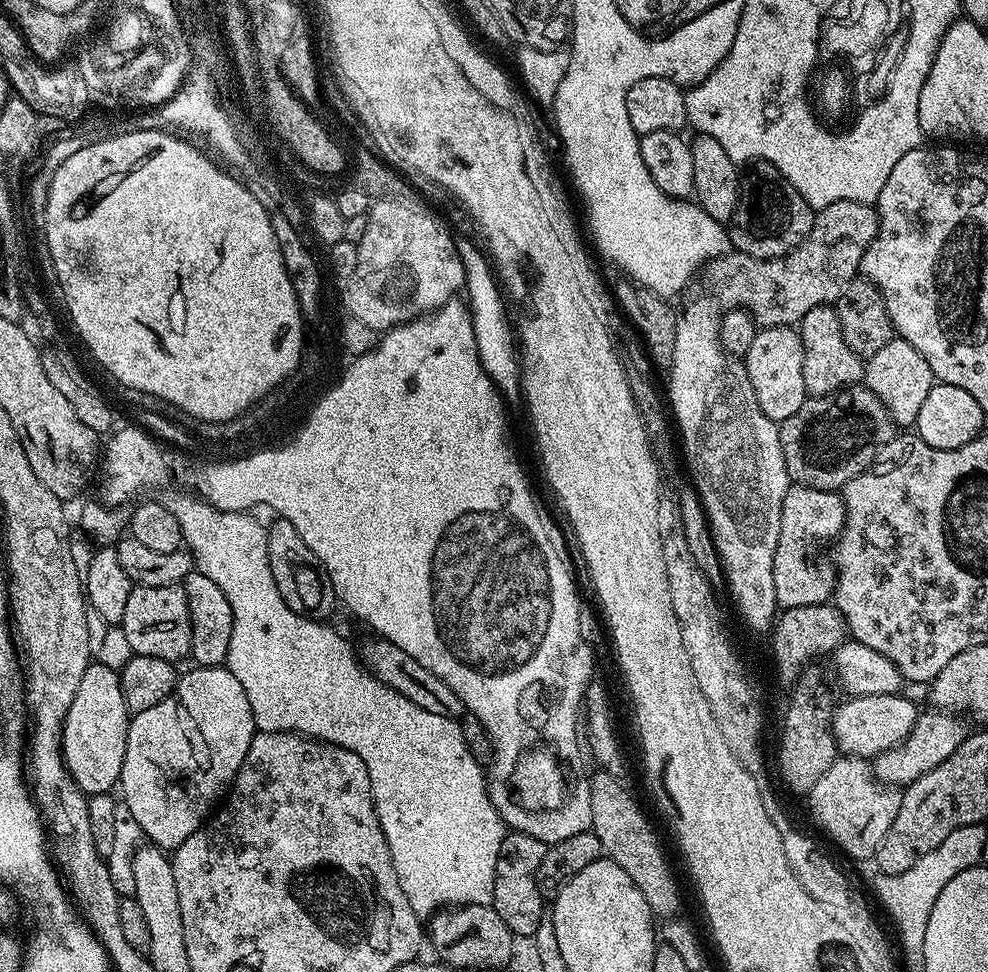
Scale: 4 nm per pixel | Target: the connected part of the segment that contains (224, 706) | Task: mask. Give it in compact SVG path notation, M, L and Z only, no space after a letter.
M192 666L185 676L183 673L177 679L172 693L162 698L158 706L135 713L128 721L126 758L122 762L118 792L124 795L121 796L122 803L128 807L130 814L134 814L134 822L138 822L141 833L147 839L149 836L152 839L149 841L157 848L175 850L182 846L182 842L186 842L186 838L190 838L190 834L194 834L205 823L206 817L221 799L222 790L235 780L246 758L246 750L250 750L250 742L256 734L250 698L246 698L242 682L230 674L227 666Z

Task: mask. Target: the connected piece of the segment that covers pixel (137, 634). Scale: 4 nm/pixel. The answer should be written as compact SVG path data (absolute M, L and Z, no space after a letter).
M180 584L133 586L126 602L126 614L122 614L119 627L124 629L126 642L130 642L133 653L138 656L180 662L183 656L187 657L192 651L190 606L186 606L186 594Z

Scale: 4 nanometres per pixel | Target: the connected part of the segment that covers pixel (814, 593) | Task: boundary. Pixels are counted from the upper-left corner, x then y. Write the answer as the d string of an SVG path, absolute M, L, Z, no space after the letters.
M793 483L782 498L778 546L774 550L774 594L781 609L826 604L836 591L836 565L816 564L844 528L846 509L839 491L827 492Z

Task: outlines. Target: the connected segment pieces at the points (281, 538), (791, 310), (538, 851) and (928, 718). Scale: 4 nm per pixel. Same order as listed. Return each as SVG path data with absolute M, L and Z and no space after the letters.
M276 518L273 521L273 524L269 523L266 528L266 558L270 558L270 574L274 574L274 586L278 586L278 594L282 594L282 598L286 602L286 606L290 606L290 610L308 616L312 620L327 621L328 615L338 608L338 601L326 570L321 566L314 550L310 550L310 546L306 546L306 542L302 542L302 534L298 534L298 530L294 530L294 526L289 520Z
M853 200L830 202L813 215L810 234L794 250L778 258L750 258L738 251L724 253L707 265L717 305L742 308L757 325L796 326L814 306L835 305L860 272L862 254L878 234L875 207Z
M509 831L498 850L498 862L494 874L494 898L491 906L494 910L498 910L498 918L506 922L513 937L532 938L538 930L539 922L542 921L546 900L538 890L536 875L538 866L542 866L545 847L542 841L530 834Z
M951 710L921 711L916 717L912 733L898 746L878 754L874 758L874 775L877 780L888 786L907 786L913 784L922 774L930 774L934 766L946 762L958 746L970 735L970 728L964 725L965 717Z

